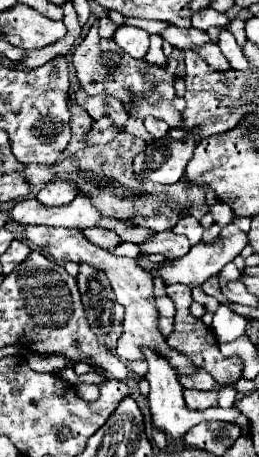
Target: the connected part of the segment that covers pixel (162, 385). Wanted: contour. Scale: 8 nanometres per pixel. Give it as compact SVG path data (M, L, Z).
M145 353L147 363L149 363L149 371L145 375L145 379L151 383L151 391L147 395L149 401L149 411L151 411L151 423L155 429L161 429L171 441L179 441L183 437L183 433L187 433L187 429L191 429L193 425L207 421L207 419L217 419L217 421L227 421L227 409L221 407L211 407L205 411L191 411L187 409L185 401L183 401L183 387L179 383L179 379L175 377L175 369L171 369L171 365L167 365L167 361L163 361L163 357L155 355L155 353Z

